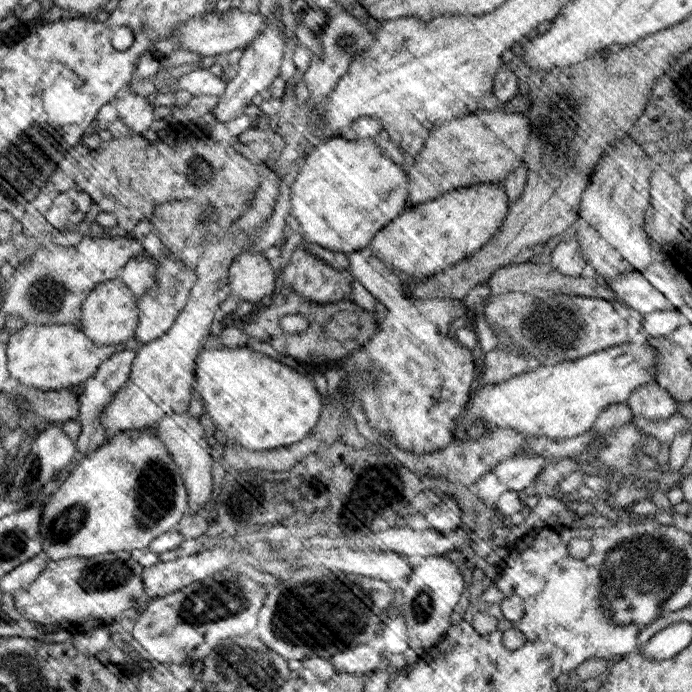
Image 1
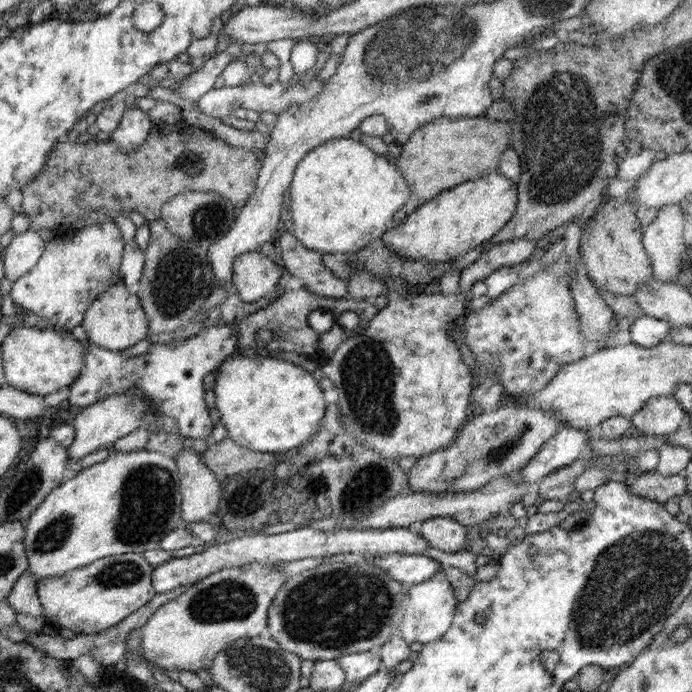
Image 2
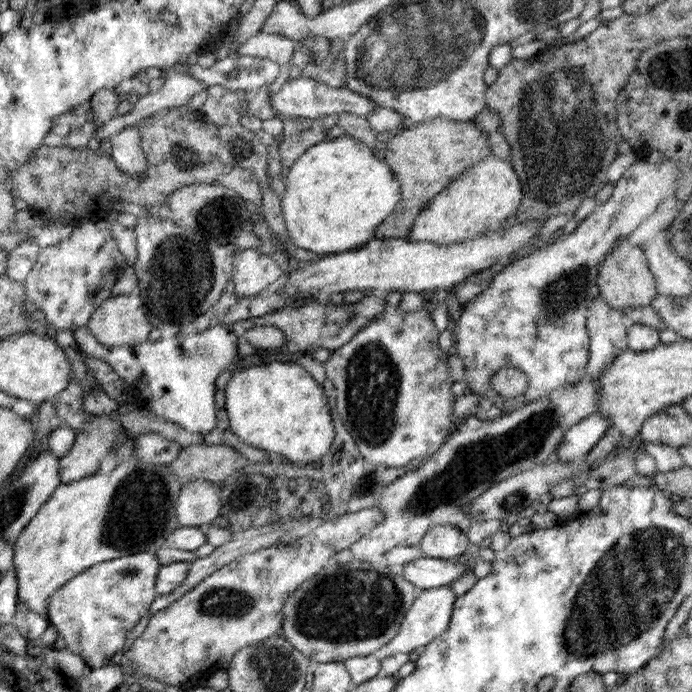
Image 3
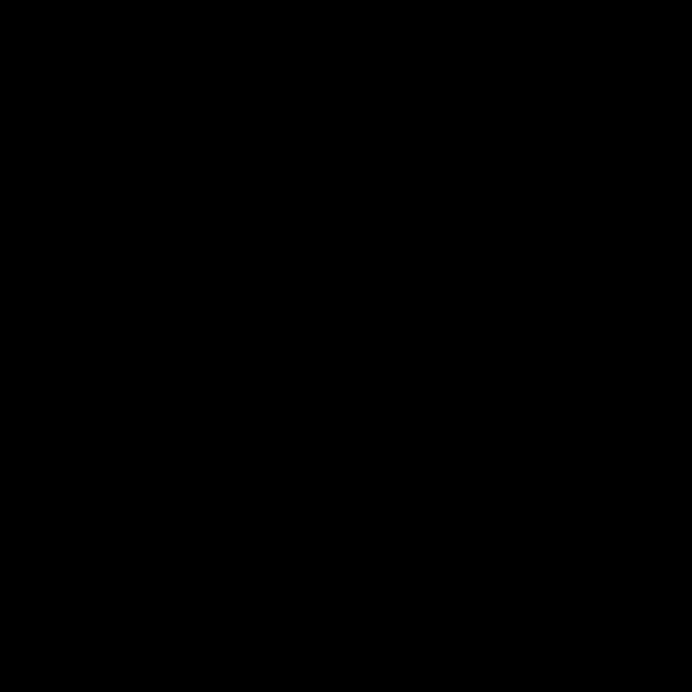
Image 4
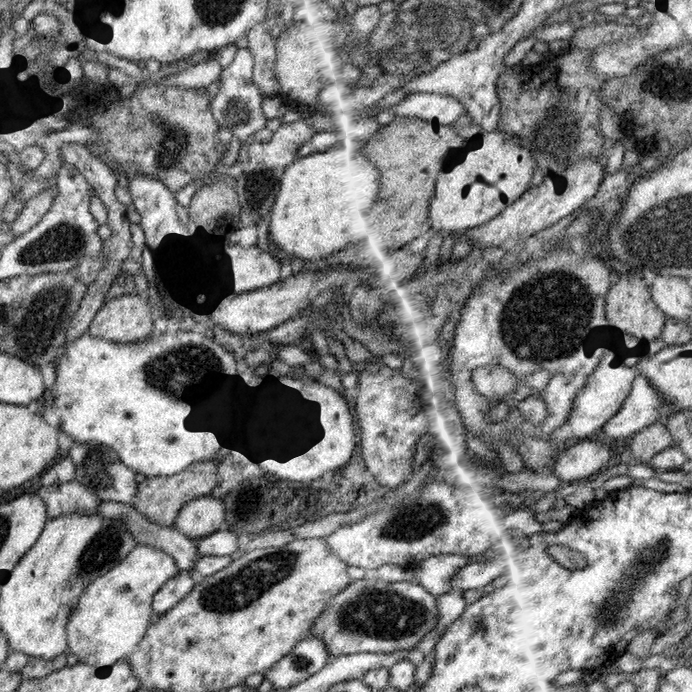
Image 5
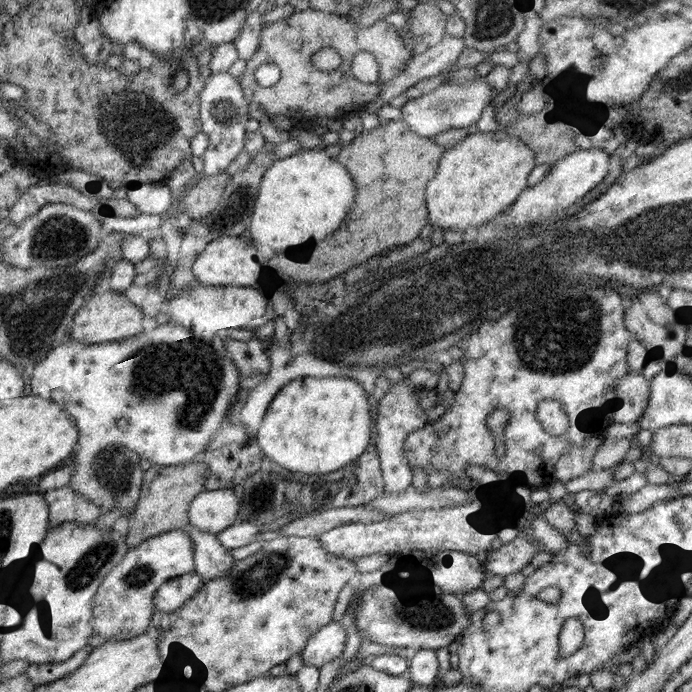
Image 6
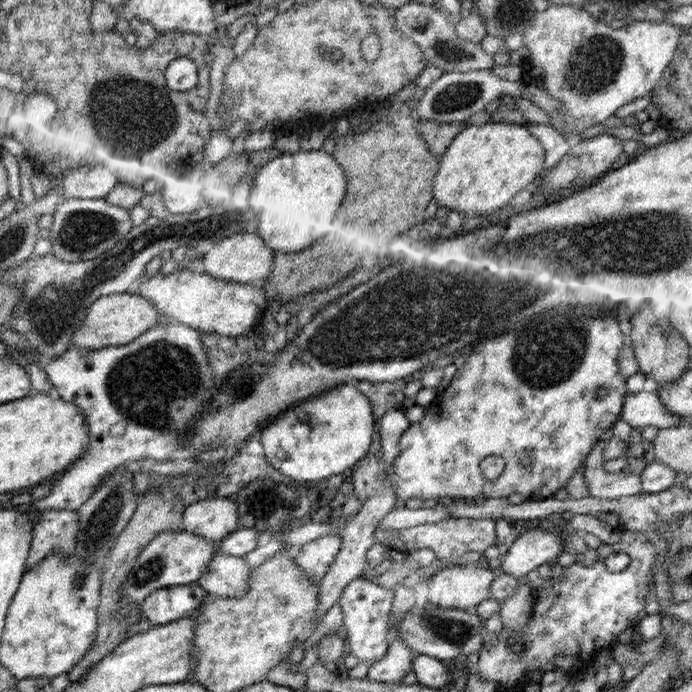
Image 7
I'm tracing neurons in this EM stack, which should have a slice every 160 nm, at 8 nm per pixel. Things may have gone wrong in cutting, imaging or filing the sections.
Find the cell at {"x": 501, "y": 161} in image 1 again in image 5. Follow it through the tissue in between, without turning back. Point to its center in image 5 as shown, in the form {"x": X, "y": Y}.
{"x": 411, "y": 153}

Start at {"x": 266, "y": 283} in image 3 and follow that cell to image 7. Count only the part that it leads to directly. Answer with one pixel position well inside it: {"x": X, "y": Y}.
{"x": 245, "y": 258}

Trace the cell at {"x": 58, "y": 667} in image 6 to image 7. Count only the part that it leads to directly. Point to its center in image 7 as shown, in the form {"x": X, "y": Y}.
{"x": 40, "y": 690}

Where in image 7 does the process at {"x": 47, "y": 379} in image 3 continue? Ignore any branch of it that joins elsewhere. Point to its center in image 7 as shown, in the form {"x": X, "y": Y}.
{"x": 0, "y": 381}

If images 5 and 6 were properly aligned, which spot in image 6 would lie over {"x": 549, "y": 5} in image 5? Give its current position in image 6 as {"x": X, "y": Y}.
{"x": 540, "y": 14}

